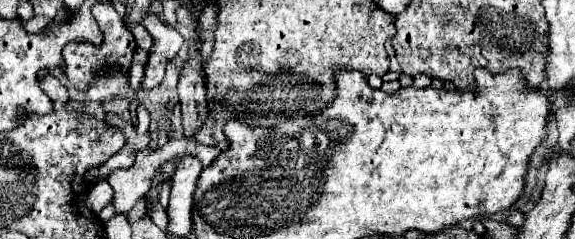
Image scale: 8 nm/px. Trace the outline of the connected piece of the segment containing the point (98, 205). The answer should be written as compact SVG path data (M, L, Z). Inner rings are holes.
M99 181L95 185L95 189L90 191L90 198L87 198L87 206L95 214L99 214L101 210L112 202L114 190L107 181Z

